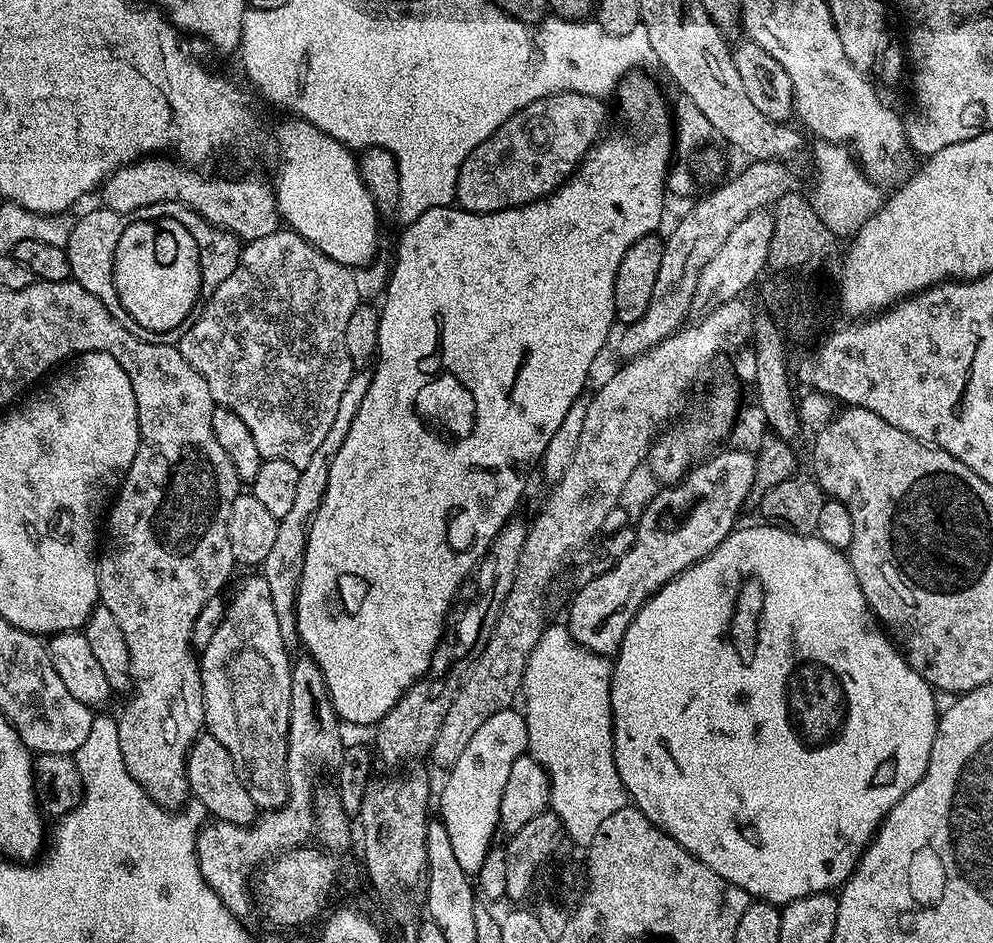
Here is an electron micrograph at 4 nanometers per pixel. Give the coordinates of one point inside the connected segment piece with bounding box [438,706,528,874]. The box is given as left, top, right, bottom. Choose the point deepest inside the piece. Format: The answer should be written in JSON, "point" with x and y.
{"point":[470,802]}

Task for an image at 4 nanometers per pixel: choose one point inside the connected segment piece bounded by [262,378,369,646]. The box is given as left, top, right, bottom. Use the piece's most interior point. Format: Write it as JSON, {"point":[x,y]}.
{"point":[282,569]}

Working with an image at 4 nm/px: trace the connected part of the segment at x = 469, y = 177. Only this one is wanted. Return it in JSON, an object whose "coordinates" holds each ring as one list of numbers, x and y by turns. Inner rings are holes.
{"coordinates":[[560,92,541,96,520,109,501,128,496,129,493,136,486,138,482,146,468,155,458,174,455,203,465,212,501,212,507,208,523,208,525,204,532,204,555,192,584,163,585,156,601,139,604,105,603,99,580,93]]}

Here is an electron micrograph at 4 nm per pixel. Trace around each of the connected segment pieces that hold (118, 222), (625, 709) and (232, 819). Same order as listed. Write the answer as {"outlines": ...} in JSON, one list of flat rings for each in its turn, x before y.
{"outlines":[[[96,206,93,212,88,212,66,236,66,251,70,258,71,279,76,280,94,298,106,306,111,316,121,315,121,302,124,300,118,286,118,248,122,244,122,238,126,234,126,222,128,212,115,212,103,206]],[[768,522,759,523,754,525,753,528,737,527,704,560,692,564,675,579,653,593,651,597,645,600,639,612,636,613,636,617,632,619,626,634,622,638,620,650,614,657,612,670,612,737,614,738,616,769,624,783,624,790,628,793,631,803,639,808,640,813,651,824,656,825,668,836,673,836,691,856,701,860,710,870,714,870,714,874,718,874,722,879,728,880,734,886,741,888,742,891,748,893,749,897,755,898,757,901,767,901,775,906,783,906,789,904,791,900,806,898,810,894,832,892,846,883,856,865,860,863,860,857,863,856,866,845,876,835,888,811,926,774,930,762,930,750,934,746,934,738,936,737,936,725,938,723,936,699,938,699,938,696,934,689,904,661,904,657,900,655,900,649,892,643,886,635,885,629,872,615,872,610,858,586,858,578,854,574,852,563,841,549,831,548,829,544,822,542,817,535,800,536,788,531,787,528,773,526]],[[197,736,188,751,188,791,212,815,209,817,216,820,247,826,258,819,258,809,250,798,250,790,246,790,242,782,240,771,234,766,234,758,230,758,226,746,213,736]]]}

